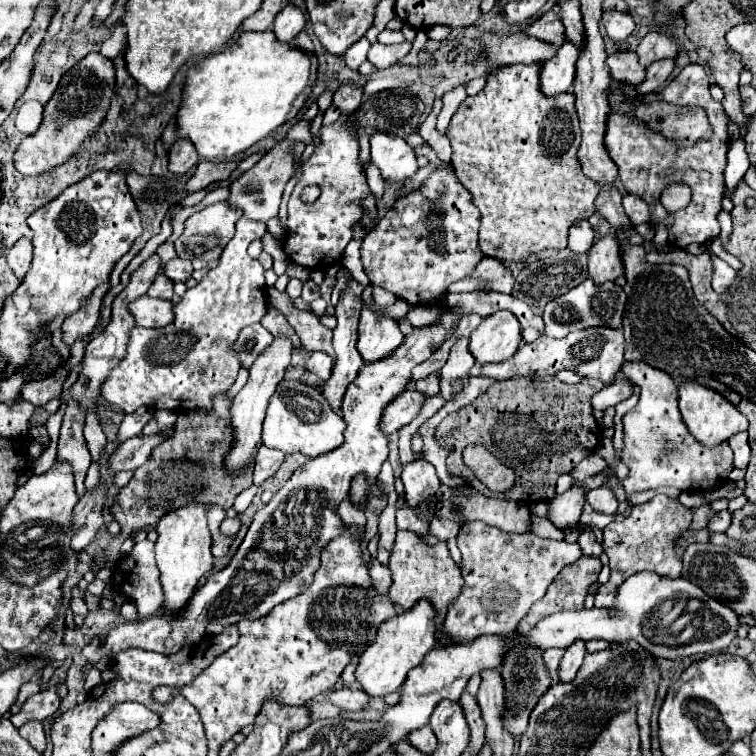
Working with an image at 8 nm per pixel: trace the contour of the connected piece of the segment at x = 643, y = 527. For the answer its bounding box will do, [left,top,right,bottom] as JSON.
[594,494,692,608]

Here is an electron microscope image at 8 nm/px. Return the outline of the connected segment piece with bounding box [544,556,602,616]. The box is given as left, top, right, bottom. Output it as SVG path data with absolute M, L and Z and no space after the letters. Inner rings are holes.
M582 556L580 560L564 566L556 580L550 584L546 600L546 616L562 610L580 610L584 608L584 598L588 594L588 586L596 582L602 570L602 562L598 558Z

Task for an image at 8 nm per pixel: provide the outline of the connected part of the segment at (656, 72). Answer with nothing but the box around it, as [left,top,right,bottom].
[636,58,676,94]

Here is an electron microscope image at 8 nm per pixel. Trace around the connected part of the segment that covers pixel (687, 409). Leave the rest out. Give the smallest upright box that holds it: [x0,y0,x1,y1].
[678,382,748,446]

